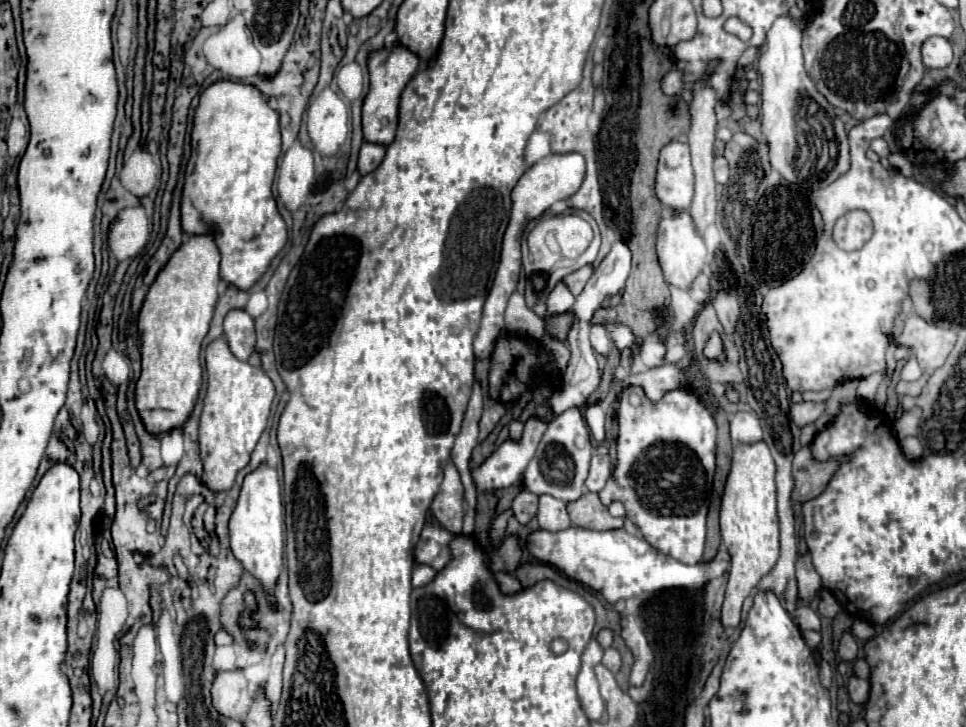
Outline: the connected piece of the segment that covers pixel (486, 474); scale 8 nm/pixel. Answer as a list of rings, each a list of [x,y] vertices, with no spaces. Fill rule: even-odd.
[[[529,417],[527,423],[525,423],[525,429],[523,429],[523,435],[519,441],[513,441],[513,439],[507,439],[505,443],[501,443],[477,469],[471,469],[471,477],[473,477],[473,483],[477,487],[477,491],[491,491],[491,489],[505,489],[505,487],[511,487],[515,485],[525,467],[529,465],[529,461],[533,459],[535,451],[537,451],[537,445],[547,429],[547,421],[539,419],[539,417]]]

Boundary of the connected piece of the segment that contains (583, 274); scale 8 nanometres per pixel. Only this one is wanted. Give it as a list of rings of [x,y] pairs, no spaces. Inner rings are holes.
[[[585,265],[585,267],[581,267],[579,271],[567,275],[567,277],[563,279],[563,283],[565,283],[565,285],[569,287],[569,291],[577,297],[577,293],[581,293],[583,287],[585,287],[585,283],[589,281],[591,273],[593,273],[593,267],[591,267],[591,265]]]

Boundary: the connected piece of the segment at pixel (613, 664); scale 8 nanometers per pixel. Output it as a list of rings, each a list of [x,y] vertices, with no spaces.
[[[613,647],[607,649],[605,655],[603,655],[603,665],[605,665],[611,673],[617,673],[619,667],[621,667],[621,655],[619,655],[619,651],[613,649]]]

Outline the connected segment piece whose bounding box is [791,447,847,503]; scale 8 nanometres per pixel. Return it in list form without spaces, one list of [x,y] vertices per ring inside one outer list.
[[[801,447],[795,453],[793,467],[791,467],[793,479],[795,479],[791,499],[795,503],[805,503],[809,499],[815,499],[819,493],[823,493],[823,489],[827,487],[827,481],[833,477],[833,473],[835,473],[835,469],[839,467],[841,461],[847,461],[847,457],[829,459],[825,463],[815,461],[811,457],[811,449]]]

